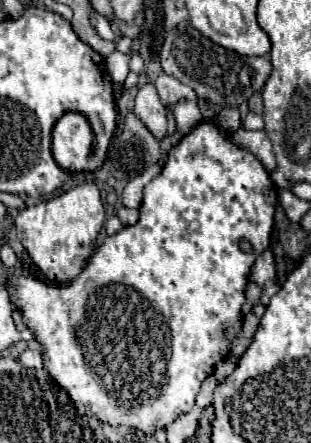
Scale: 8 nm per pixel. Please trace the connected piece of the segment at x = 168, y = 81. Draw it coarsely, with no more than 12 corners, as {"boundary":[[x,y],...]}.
{"boundary":[[162,73],[156,89],[164,105],[196,101],[192,87]]}

